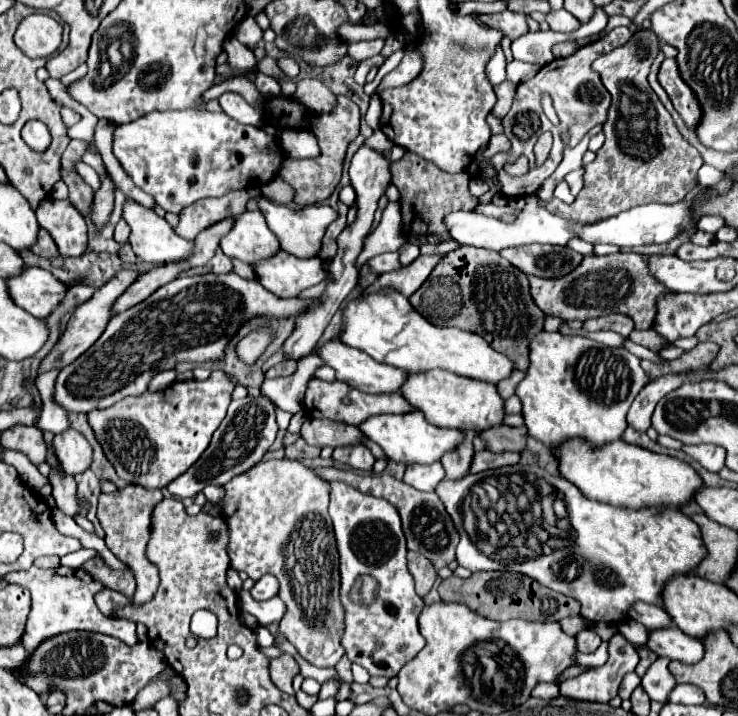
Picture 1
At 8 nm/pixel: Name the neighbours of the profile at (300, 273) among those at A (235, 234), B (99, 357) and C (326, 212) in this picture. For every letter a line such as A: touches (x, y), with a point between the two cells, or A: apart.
A: touches (267, 258)
B: touches (272, 292)
C: touches (297, 256)

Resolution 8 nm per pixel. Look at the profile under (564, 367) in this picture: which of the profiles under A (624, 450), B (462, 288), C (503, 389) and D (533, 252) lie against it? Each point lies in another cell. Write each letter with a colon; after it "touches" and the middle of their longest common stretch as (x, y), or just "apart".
A: touches (587, 440)
B: touches (528, 348)
C: touches (519, 382)
D: apart

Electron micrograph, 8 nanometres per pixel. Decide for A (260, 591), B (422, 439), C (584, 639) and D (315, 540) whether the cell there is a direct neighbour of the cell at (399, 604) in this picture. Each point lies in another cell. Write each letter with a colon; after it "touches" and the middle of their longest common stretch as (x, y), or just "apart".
A: apart
B: apart
C: apart
D: touches (333, 530)

